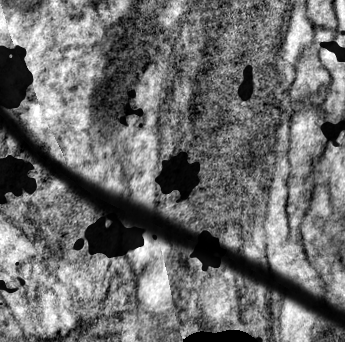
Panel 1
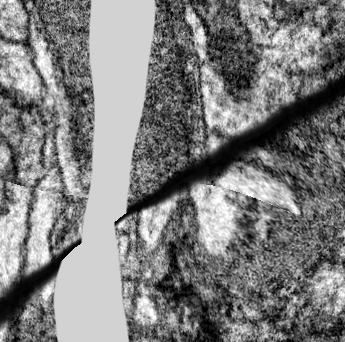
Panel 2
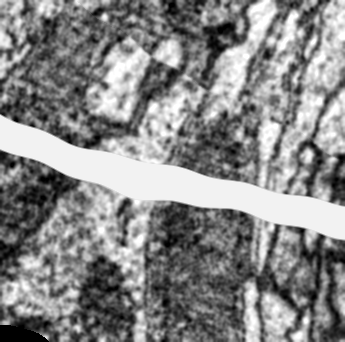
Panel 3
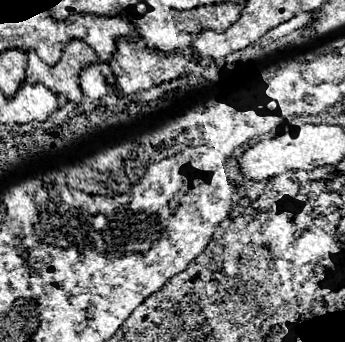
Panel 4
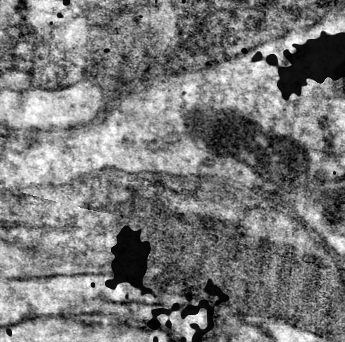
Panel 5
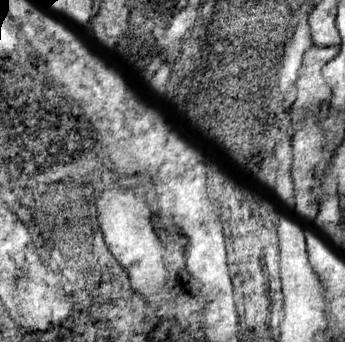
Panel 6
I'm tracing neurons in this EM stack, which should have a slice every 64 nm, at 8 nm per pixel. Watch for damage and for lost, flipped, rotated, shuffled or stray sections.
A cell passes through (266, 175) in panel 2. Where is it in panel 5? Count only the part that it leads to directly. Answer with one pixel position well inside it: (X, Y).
(42, 110)

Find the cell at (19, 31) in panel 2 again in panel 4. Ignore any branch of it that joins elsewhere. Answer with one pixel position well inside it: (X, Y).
(5, 73)

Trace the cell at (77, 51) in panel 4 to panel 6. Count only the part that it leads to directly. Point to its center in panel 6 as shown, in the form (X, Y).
(314, 91)

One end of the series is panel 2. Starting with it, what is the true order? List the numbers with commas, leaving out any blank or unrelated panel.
2, 3, 6, 1, 5, 4

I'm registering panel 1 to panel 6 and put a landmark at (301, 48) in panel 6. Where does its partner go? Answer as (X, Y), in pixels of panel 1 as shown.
(298, 31)

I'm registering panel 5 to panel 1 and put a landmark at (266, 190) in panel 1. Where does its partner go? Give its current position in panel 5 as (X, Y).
(153, 282)

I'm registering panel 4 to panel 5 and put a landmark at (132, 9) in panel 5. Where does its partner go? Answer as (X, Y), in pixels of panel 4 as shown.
(254, 312)

